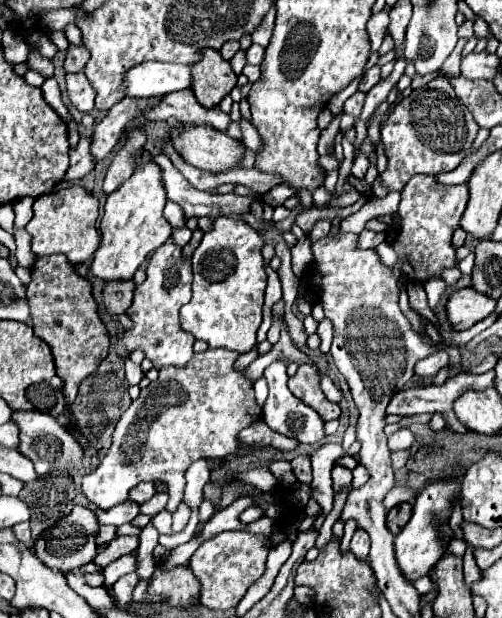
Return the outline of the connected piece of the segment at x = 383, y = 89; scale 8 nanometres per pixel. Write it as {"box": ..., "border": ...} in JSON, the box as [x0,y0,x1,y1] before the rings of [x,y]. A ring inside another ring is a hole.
{"box":[360,59,406,121],"border":[[[396,59],[396,65],[394,65],[394,71],[390,73],[390,77],[386,79],[380,79],[380,83],[376,83],[368,93],[366,93],[366,103],[364,103],[364,109],[362,109],[362,115],[360,119],[366,121],[366,117],[370,117],[370,113],[374,113],[374,109],[386,101],[388,93],[394,89],[394,85],[398,83],[398,79],[404,75],[404,69],[406,69],[406,59]]]}

